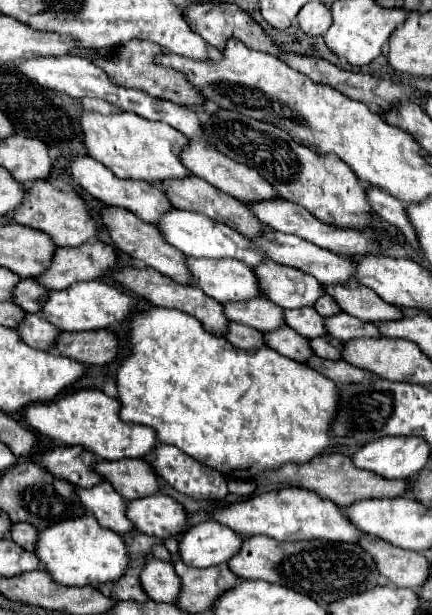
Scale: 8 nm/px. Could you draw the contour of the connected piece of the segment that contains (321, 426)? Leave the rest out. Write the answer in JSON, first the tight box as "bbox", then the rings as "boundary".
{"bbox":[117,308,339,480],"boundary":[[[151,308],[149,312],[137,314],[131,322],[131,344],[133,344],[131,354],[125,358],[125,362],[117,370],[117,388],[119,388],[119,400],[121,400],[119,416],[125,422],[151,426],[153,430],[157,430],[159,442],[179,446],[179,450],[183,450],[197,462],[203,462],[205,466],[219,470],[227,478],[251,480],[263,472],[273,472],[279,466],[285,466],[289,462],[305,464],[311,458],[325,454],[325,450],[331,448],[331,440],[335,438],[331,436],[331,418],[335,416],[335,406],[339,404],[339,386],[331,382],[329,378],[323,378],[317,370],[311,370],[307,364],[285,358],[277,354],[275,350],[271,350],[269,346],[263,346],[261,350],[237,350],[235,346],[227,342],[227,338],[207,334],[207,330],[203,330],[203,326],[199,326],[199,322],[195,322],[195,318],[191,318],[189,314],[183,314],[179,310],[167,310],[167,308]]]}

